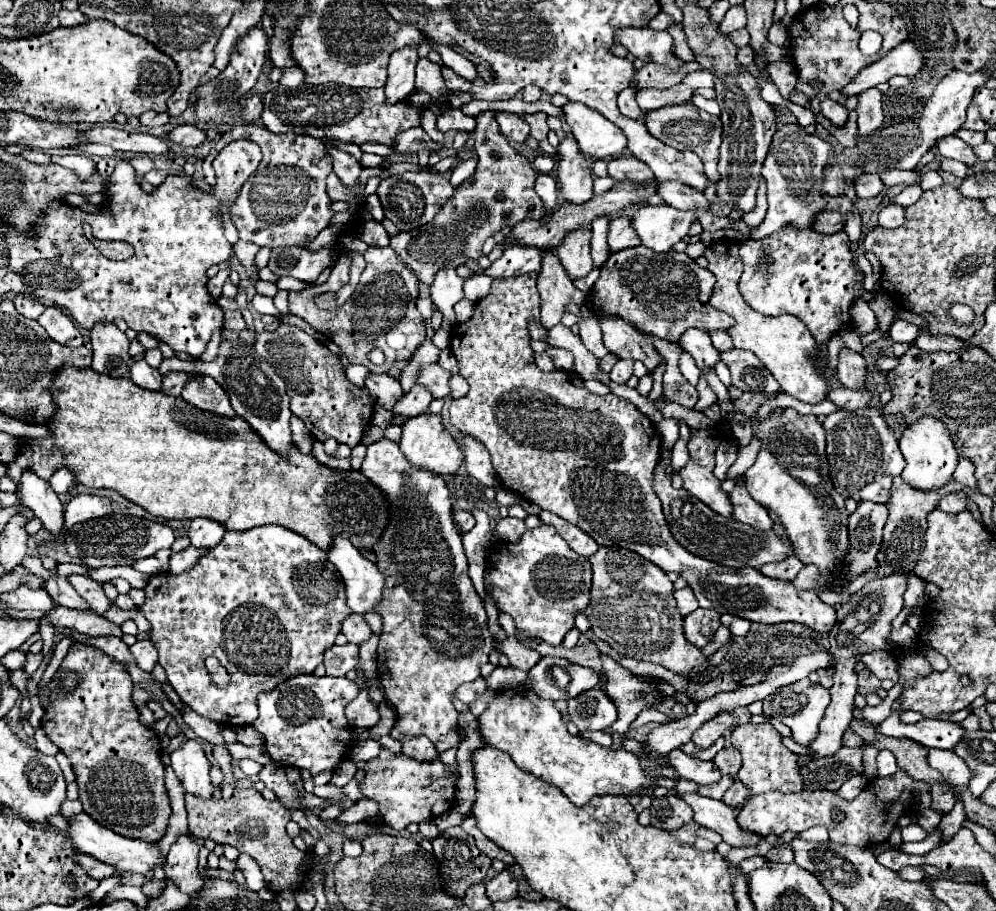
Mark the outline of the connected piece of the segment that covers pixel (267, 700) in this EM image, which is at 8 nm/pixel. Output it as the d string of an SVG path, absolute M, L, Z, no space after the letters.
M297 675L257 697L259 717L253 727L263 735L265 749L277 765L307 769L315 777L335 769L343 761L347 745L353 745L353 729L343 709L357 693L355 681L347 677Z

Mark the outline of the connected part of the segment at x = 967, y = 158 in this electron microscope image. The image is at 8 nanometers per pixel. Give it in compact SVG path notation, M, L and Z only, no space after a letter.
M949 135L945 139L939 139L935 143L937 151L941 157L947 157L947 159L955 159L955 161L961 161L965 165L973 165L977 159L975 159L975 153L973 153L973 147L969 147L965 141L961 141L959 137L955 135Z

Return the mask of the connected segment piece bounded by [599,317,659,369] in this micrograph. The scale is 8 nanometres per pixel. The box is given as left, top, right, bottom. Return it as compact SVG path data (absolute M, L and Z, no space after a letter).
M603 317L599 319L599 323L603 329L603 345L609 349L609 353L617 357L631 357L631 359L643 361L647 369L657 367L659 355L653 341L647 335L639 333L623 319Z

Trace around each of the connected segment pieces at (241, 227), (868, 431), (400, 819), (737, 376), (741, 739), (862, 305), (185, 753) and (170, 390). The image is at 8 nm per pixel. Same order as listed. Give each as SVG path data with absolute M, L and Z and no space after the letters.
M241 123L231 131L223 133L221 139L211 149L211 153L205 157L203 173L209 185L215 185L215 171L211 161L219 155L219 151L225 145L237 139L257 143L263 153L257 171L245 181L235 203L229 209L231 219L239 231L239 239L257 243L261 247L285 247L285 245L307 247L307 243L315 239L333 217L333 211L329 209L331 199L327 197L325 191L325 179L333 171L333 159L329 159L325 143L309 135L295 133L275 135L267 131L263 125Z
M865 407L857 411L835 411L825 417L823 427L827 431L827 459L829 459L829 477L835 487L843 493L843 497L853 497L855 501L873 501L873 503L887 503L893 477L901 475L905 461L899 451L897 439L889 425L885 423L885 415L881 409Z
M383 747L375 759L367 761L365 779L359 787L365 799L373 799L379 805L383 823L401 831L409 823L435 819L449 811L453 807L457 779L457 769L447 767L439 757L433 763L417 763L417 759L409 759L403 753L391 753Z
M729 349L721 353L721 361L729 367L733 385L745 393L763 393L775 395L779 393L779 383L767 371L767 367L759 361L757 355L743 349Z
M769 721L759 724L746 722L735 727L731 733L731 745L743 755L743 767L737 773L737 779L749 789L749 797L763 795L769 791L799 793L803 789L797 753L793 753L781 743L781 735Z
M863 299L855 301L855 305L851 307L851 315L853 315L853 331L857 335L865 335L865 333L871 333L877 329L875 313Z
M195 739L183 741L177 749L171 751L171 767L179 781L183 783L185 791L209 799L213 795L213 785L209 779L211 763L205 757L203 745Z
M175 371L163 375L163 387L161 387L161 393L165 393L165 395L175 395L175 397L181 395L181 389L185 387L187 379L189 379L187 373L175 373Z

